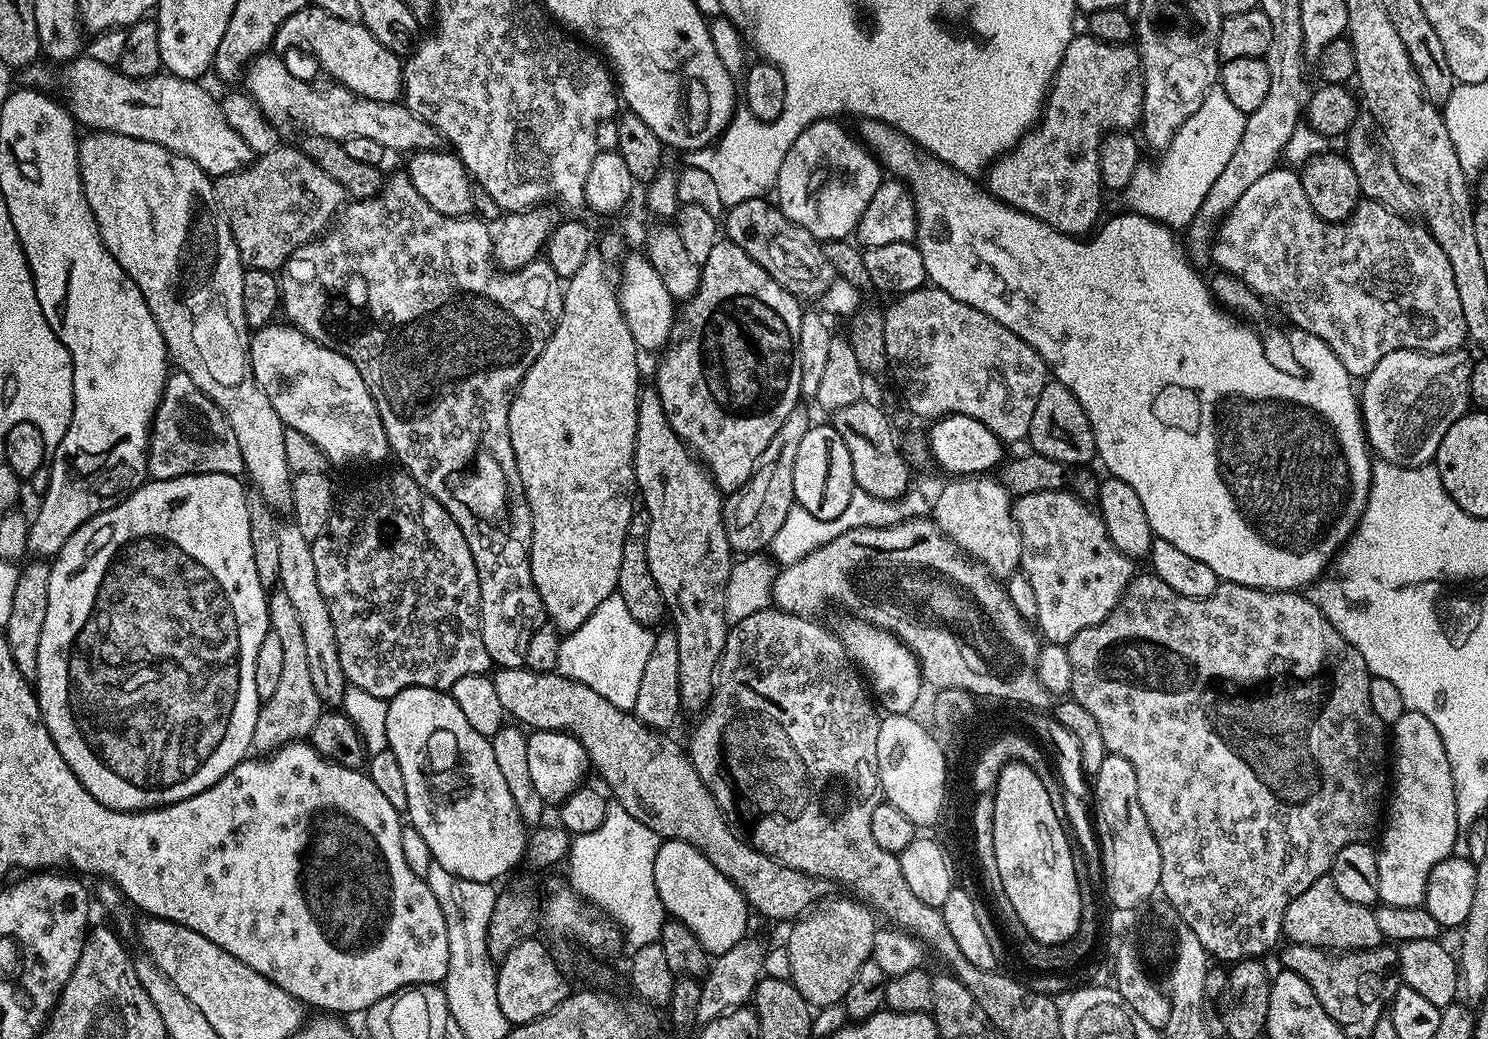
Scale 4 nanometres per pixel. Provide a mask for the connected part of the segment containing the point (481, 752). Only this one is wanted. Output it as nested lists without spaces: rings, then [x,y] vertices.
[[[404,688],[397,696],[388,701],[386,710],[386,738],[388,739],[388,749],[398,757],[398,766],[402,769],[402,778],[406,782],[406,816],[410,819],[411,827],[426,838],[426,846],[430,846],[432,859],[442,870],[450,870],[458,878],[470,878],[470,882],[482,882],[483,884],[492,884],[496,882],[499,876],[507,874],[511,868],[521,867],[525,859],[529,829],[526,827],[525,820],[518,814],[518,806],[514,806],[514,797],[511,796],[509,788],[506,787],[506,778],[502,778],[502,773],[498,771],[498,762],[494,759],[494,750],[492,741],[489,737],[478,734],[470,722],[462,715],[462,710],[458,710],[458,702],[447,691],[439,688]]]

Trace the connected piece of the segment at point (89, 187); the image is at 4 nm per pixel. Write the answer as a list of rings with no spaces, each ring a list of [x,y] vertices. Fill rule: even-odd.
[[[95,130],[89,131],[87,135],[88,137],[85,140],[83,137],[79,141],[80,177],[82,178],[82,186],[86,194],[86,202],[98,222],[98,230],[100,231],[102,242],[108,247],[110,254],[114,254],[118,266],[122,266],[122,270],[126,270],[126,274],[138,286],[138,290],[142,290],[142,298],[146,298],[146,306],[150,306],[150,310],[162,330],[162,338],[168,347],[171,363],[179,371],[190,374],[190,379],[193,380],[194,386],[198,386],[198,390],[202,390],[202,394],[210,397],[224,412],[225,418],[230,422],[230,430],[234,430],[234,438],[238,442],[238,450],[242,450],[242,462],[244,463],[244,470],[250,484],[250,479],[252,479],[251,487],[262,494],[262,498],[268,503],[269,508],[273,510],[281,510],[280,508],[284,508],[284,510],[291,509],[292,478],[294,474],[286,466],[286,450],[284,449],[283,442],[285,427],[282,418],[278,418],[278,410],[274,410],[274,406],[270,406],[268,393],[258,386],[256,375],[252,369],[250,329],[242,310],[242,278],[244,277],[245,266],[240,261],[238,246],[230,234],[230,226],[226,222],[226,218],[221,214],[220,207],[216,201],[216,185],[213,177],[208,176],[194,162],[190,162],[190,158],[174,154],[154,142],[146,142],[138,138],[126,138],[122,134],[98,132]]]

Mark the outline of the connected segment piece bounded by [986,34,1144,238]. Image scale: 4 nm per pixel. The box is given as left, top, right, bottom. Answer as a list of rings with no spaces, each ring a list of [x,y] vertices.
[[[1087,34],[1073,35],[1052,79],[1038,126],[1029,128],[1009,152],[992,161],[986,172],[987,191],[1011,208],[1045,220],[1067,236],[1080,238],[1091,233],[1101,219],[1100,143],[1113,130],[1135,129],[1140,122],[1143,101],[1144,79],[1140,73],[1140,53],[1131,43],[1108,44]]]

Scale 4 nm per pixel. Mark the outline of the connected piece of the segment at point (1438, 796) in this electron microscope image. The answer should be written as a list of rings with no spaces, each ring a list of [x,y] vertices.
[[[1406,710],[1402,718],[1391,725],[1390,756],[1394,761],[1394,779],[1390,784],[1386,819],[1379,833],[1380,844],[1376,848],[1379,903],[1419,908],[1424,902],[1430,870],[1453,855],[1455,848],[1452,847],[1461,831],[1454,810],[1454,778],[1450,774],[1446,746],[1442,746],[1434,722],[1420,712]]]

